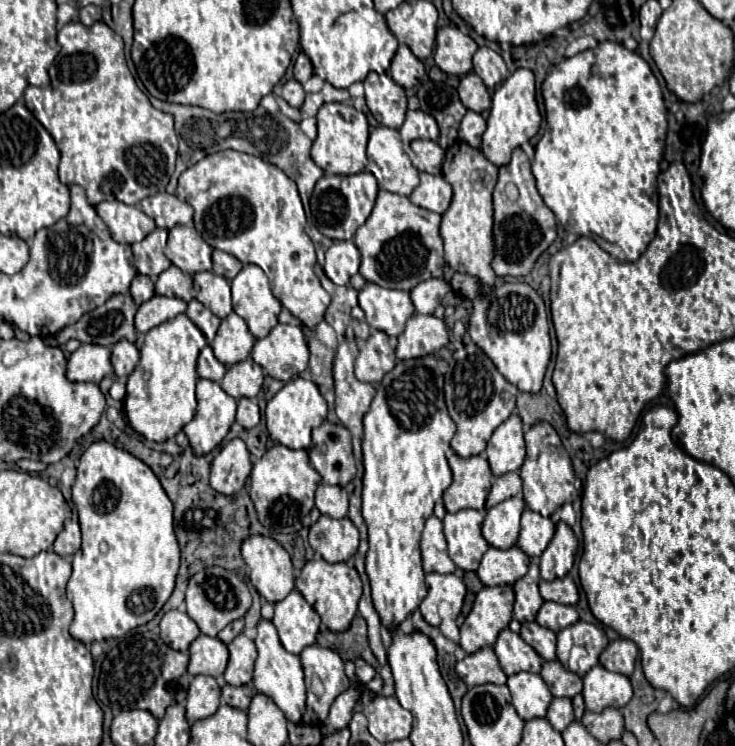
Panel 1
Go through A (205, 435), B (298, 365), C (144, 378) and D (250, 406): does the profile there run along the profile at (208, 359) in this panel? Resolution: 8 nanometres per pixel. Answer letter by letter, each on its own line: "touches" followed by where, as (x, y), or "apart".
A: touches (209, 379)
B: apart
C: touches (197, 360)
D: apart

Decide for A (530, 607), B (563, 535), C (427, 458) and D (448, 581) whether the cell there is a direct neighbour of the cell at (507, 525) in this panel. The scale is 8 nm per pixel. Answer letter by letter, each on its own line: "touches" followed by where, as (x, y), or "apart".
A: apart
B: apart
C: apart
D: apart

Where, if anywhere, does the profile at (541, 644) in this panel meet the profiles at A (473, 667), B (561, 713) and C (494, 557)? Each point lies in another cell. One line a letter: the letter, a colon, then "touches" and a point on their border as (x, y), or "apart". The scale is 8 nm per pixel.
A: apart
B: apart
C: apart

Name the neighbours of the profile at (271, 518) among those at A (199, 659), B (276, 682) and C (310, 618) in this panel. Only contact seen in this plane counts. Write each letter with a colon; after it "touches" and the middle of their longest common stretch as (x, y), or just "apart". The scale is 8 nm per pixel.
A: apart
B: apart
C: apart

